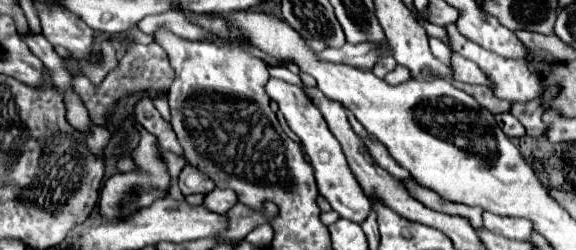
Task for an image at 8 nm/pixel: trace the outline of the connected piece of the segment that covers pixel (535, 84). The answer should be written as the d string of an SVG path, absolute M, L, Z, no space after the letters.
M455 24L445 26L445 30L447 30L447 36L449 36L449 46L451 46L451 50L457 52L457 54L461 54L461 56L465 56L465 58L471 60L471 62L475 62L475 64L485 72L485 76L487 76L489 82L491 82L491 90L493 90L493 94L495 94L497 98L501 98L501 100L531 100L533 96L539 94L539 90L541 90L541 88L539 88L539 78L541 78L541 74L539 74L527 60L523 60L523 58L519 58L519 60L501 58L501 56L497 56L497 54L493 54L493 52L481 48L479 44L467 40L467 38L457 30Z

